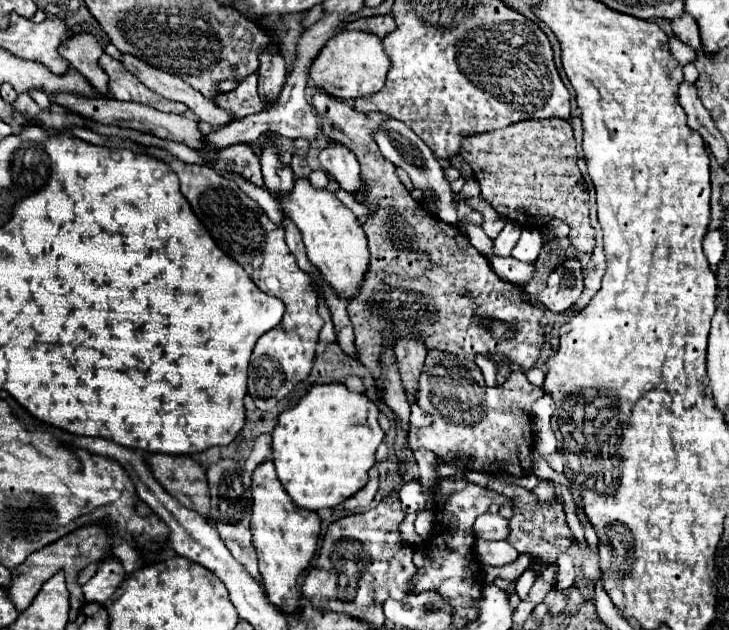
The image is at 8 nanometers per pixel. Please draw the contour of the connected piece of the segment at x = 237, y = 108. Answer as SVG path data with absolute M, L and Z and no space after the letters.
M258 75L246 77L232 93L220 95L220 105L228 107L236 117L246 117L252 113L260 113L264 109L264 101L258 95Z

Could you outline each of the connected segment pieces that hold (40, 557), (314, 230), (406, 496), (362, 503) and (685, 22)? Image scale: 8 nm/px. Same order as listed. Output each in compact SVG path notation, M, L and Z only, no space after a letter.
M86 525L82 529L76 529L74 533L68 533L66 537L58 539L56 543L42 547L40 551L32 553L30 557L26 557L26 561L22 565L18 565L16 569L10 571L12 573L12 581L6 587L6 593L8 593L10 601L14 603L16 611L24 611L32 603L32 599L36 597L36 593L40 591L40 587L52 575L56 575L56 571L64 571L64 575L66 575L66 587L70 591L70 603L72 603L74 609L80 609L84 605L82 603L84 595L82 595L80 585L76 583L76 577L78 577L78 573L86 565L90 565L94 561L100 561L102 555L104 555L104 551L106 551L106 547L108 547L108 529L104 525Z
M298 179L292 193L280 197L280 205L302 231L308 259L320 271L330 289L346 301L358 297L362 279L368 271L368 245L358 217L346 209L334 193L314 189L308 179Z
M408 481L402 485L402 489L398 491L400 503L404 513L416 513L416 511L424 511L426 509L426 495L422 491L422 485L418 481Z
M372 477L372 479L366 483L366 487L364 487L364 489L360 489L360 493L356 493L354 497L350 497L350 499L348 499L348 501L344 501L342 505L344 505L348 511L368 507L368 505L372 503L374 495L376 495L374 487L376 487L376 491L378 491L378 479L376 479L376 477Z
M684 13L684 15L676 17L676 19L672 19L670 25L672 25L672 33L674 33L682 43L690 45L694 51L702 51L702 41L700 41L698 25L696 25L696 21L694 21L688 13Z

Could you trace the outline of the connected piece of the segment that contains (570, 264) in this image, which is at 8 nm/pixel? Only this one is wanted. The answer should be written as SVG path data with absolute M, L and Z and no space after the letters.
M568 259L556 271L550 273L548 285L536 293L536 303L544 309L554 313L568 311L580 297L582 285L582 271L578 259Z

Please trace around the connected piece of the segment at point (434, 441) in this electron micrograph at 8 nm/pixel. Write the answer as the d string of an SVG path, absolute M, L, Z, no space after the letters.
M436 349L428 351L416 403L434 417L434 423L424 429L410 429L408 449L430 449L438 459L448 463L464 459L474 471L492 469L508 471L514 477L530 475L530 453L534 445L530 409L544 391L534 387L516 365L510 365L510 369L510 377L502 387L486 387L482 371L474 361Z

